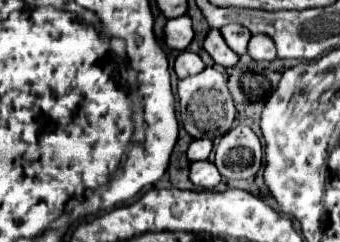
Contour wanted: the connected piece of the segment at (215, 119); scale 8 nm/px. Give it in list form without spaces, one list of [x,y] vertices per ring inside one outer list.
[[[204,68],[200,74],[180,80],[176,88],[178,88],[178,104],[180,104],[180,122],[192,138],[202,136],[202,138],[210,138],[210,140],[220,140],[220,136],[230,130],[236,108],[234,108],[234,100],[230,96],[230,92],[226,88],[222,72],[218,72],[214,68]]]

